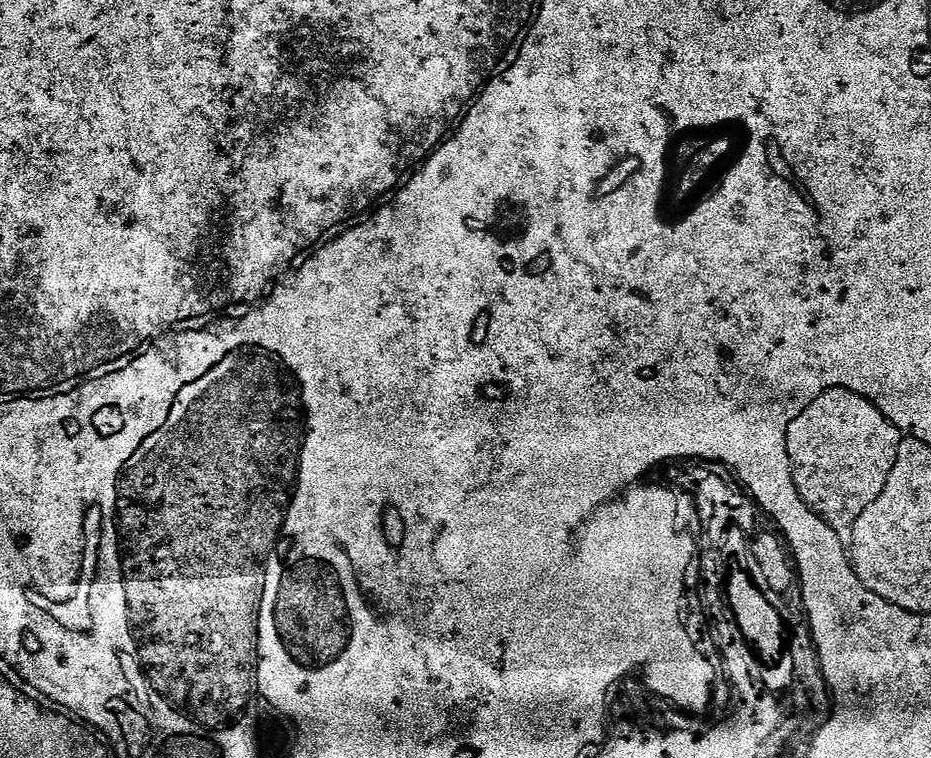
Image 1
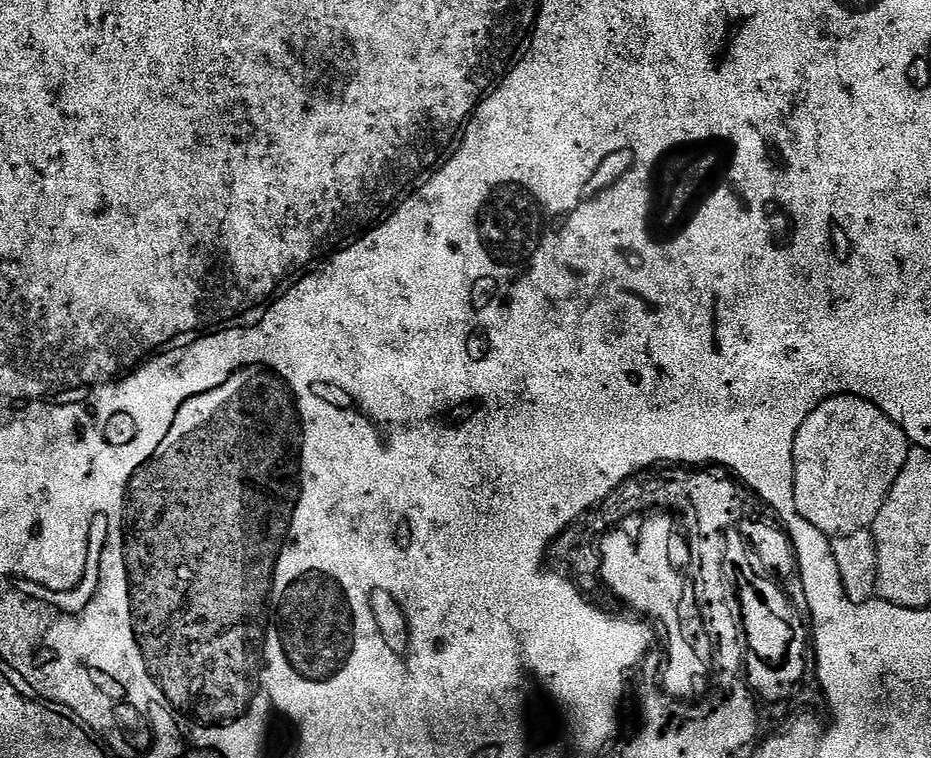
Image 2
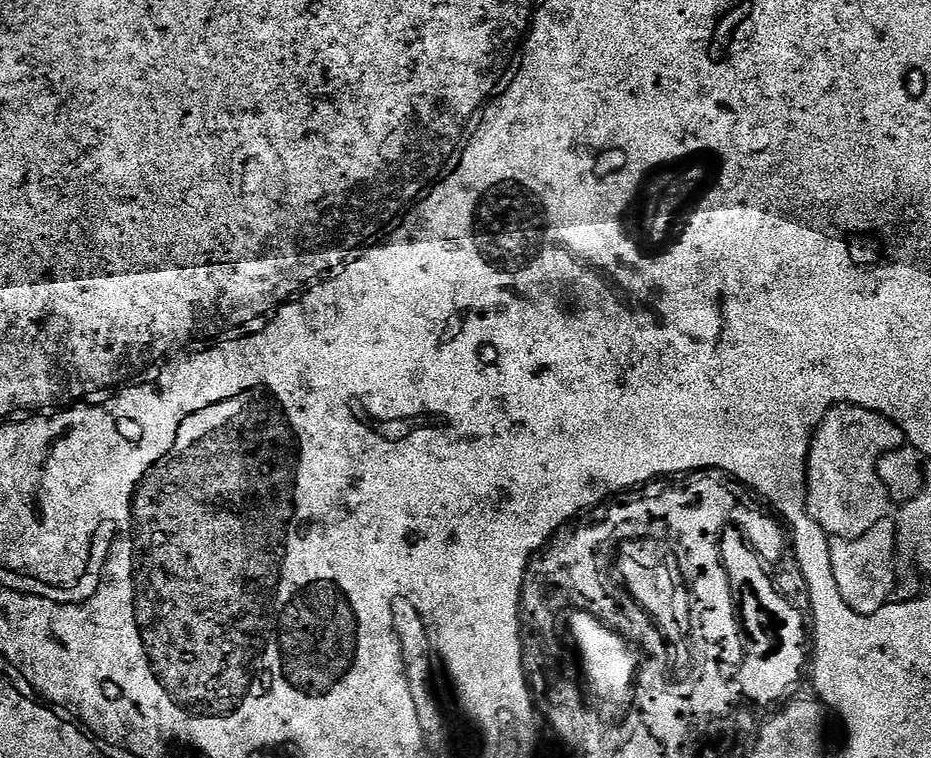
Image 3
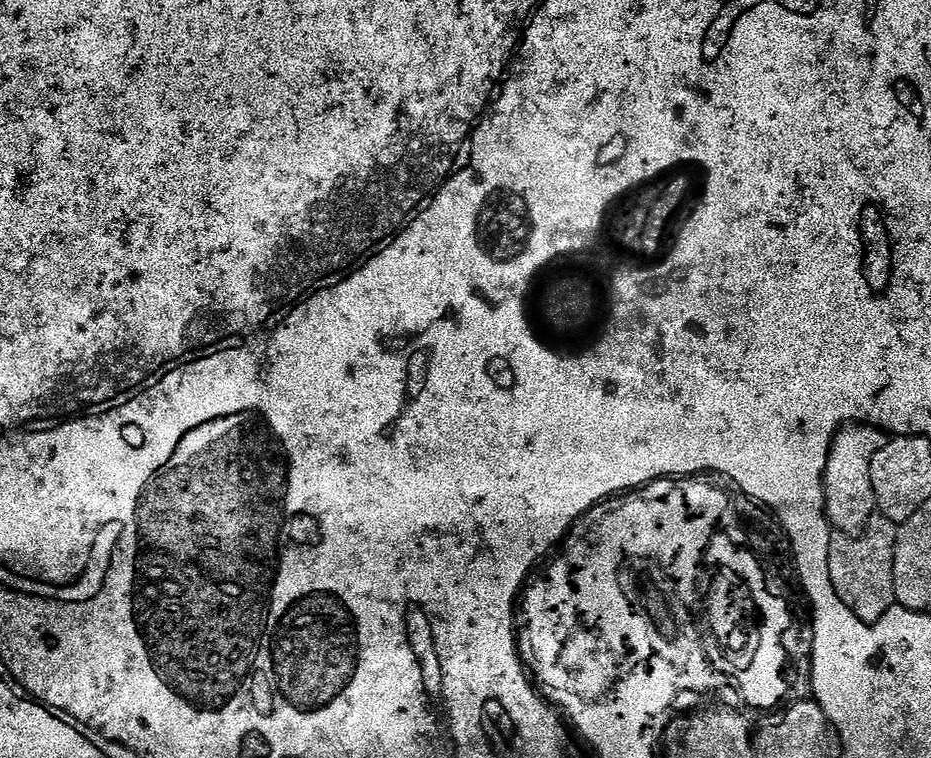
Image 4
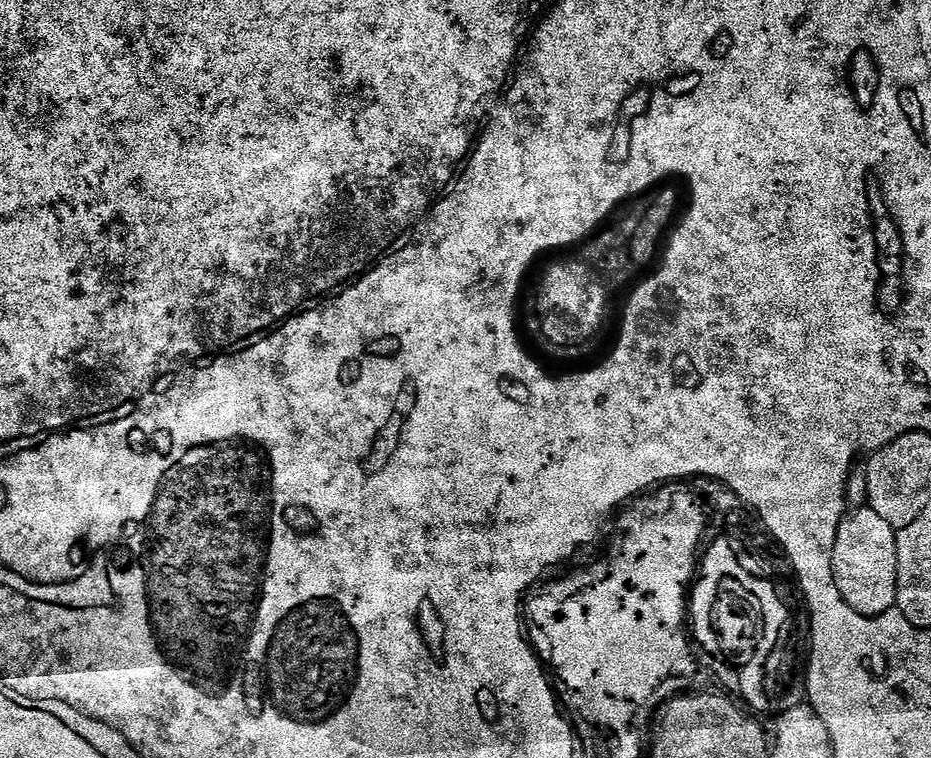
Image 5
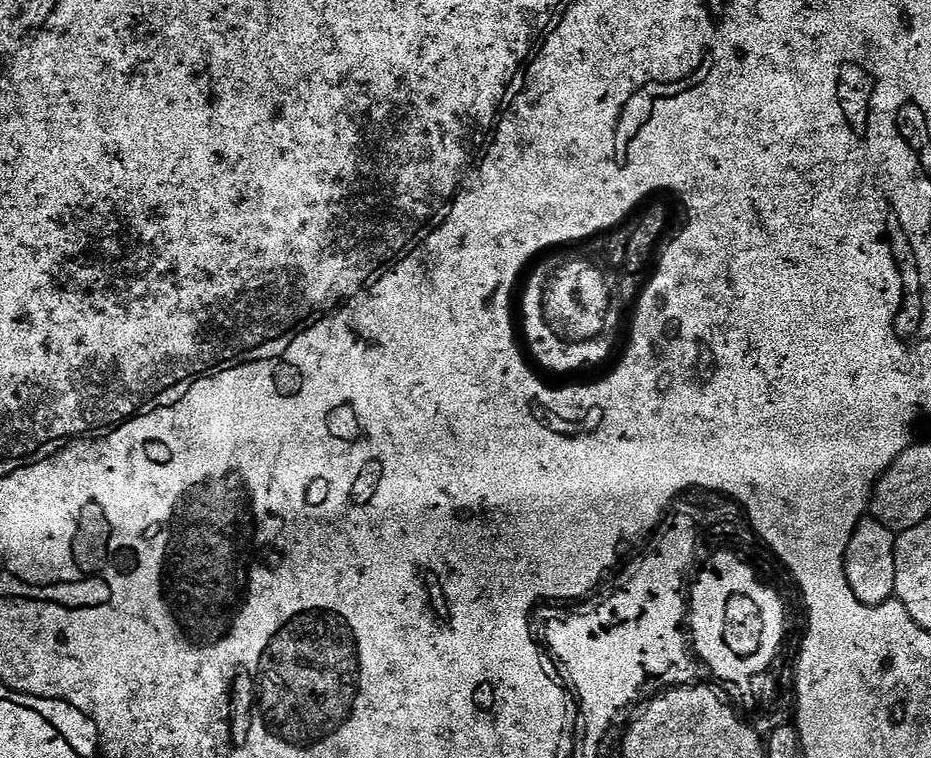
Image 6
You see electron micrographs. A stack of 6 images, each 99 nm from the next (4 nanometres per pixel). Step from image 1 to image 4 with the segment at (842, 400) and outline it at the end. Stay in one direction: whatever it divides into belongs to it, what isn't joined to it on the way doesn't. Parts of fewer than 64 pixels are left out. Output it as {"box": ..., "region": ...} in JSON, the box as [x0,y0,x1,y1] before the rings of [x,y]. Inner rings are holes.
{"box":[824,424,889,534],"region":[[[850,424],[840,429],[832,440],[832,449],[824,471],[824,493],[828,520],[840,534],[859,534],[877,515],[874,482],[870,482],[870,462],[886,446],[889,437],[870,424]]]}

